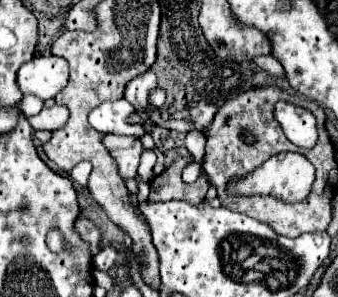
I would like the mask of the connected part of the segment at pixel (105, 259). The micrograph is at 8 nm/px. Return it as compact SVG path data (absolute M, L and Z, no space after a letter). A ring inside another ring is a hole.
M106 245L106 247L102 247L100 253L94 257L94 265L96 265L96 269L100 269L100 271L110 271L112 265L114 265L114 261L116 261L116 257L118 257L118 251L116 251L112 245Z

